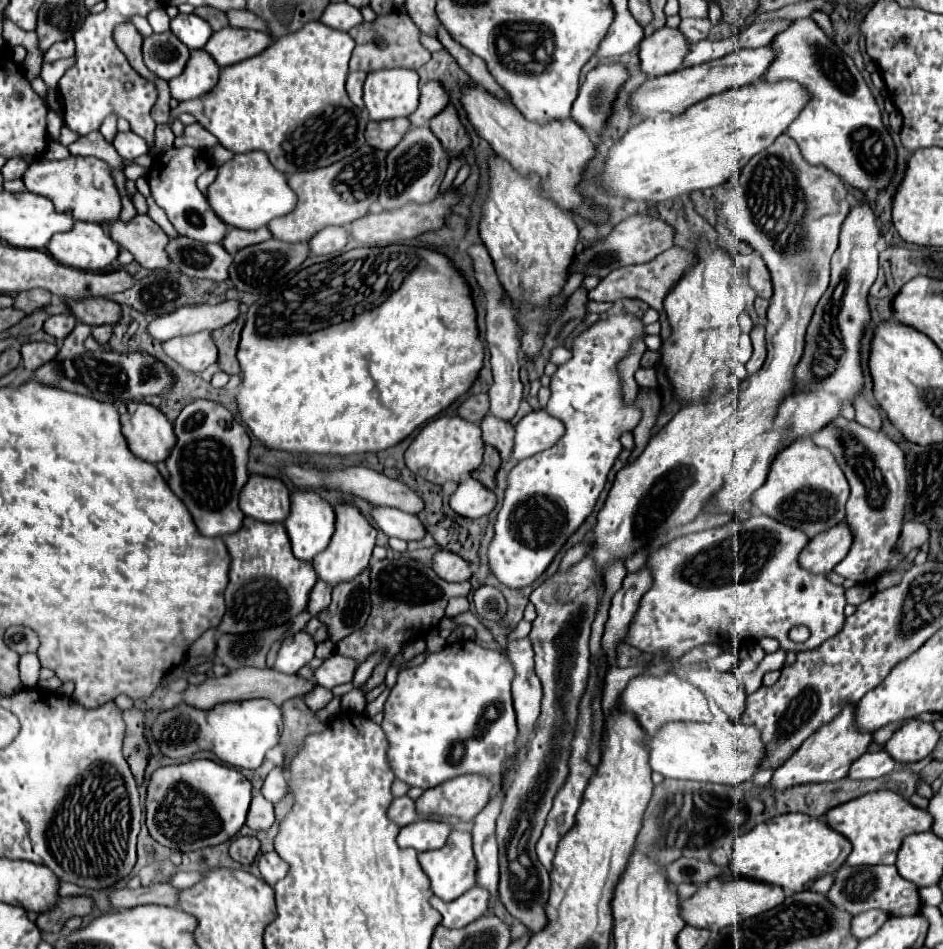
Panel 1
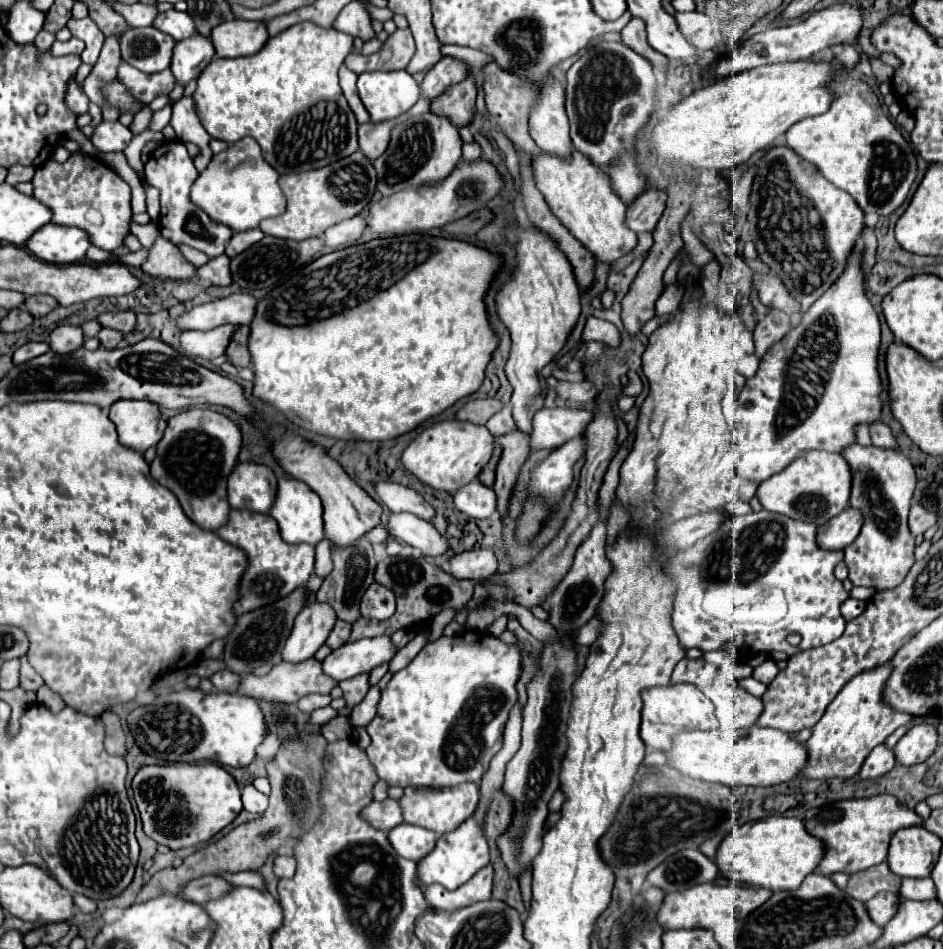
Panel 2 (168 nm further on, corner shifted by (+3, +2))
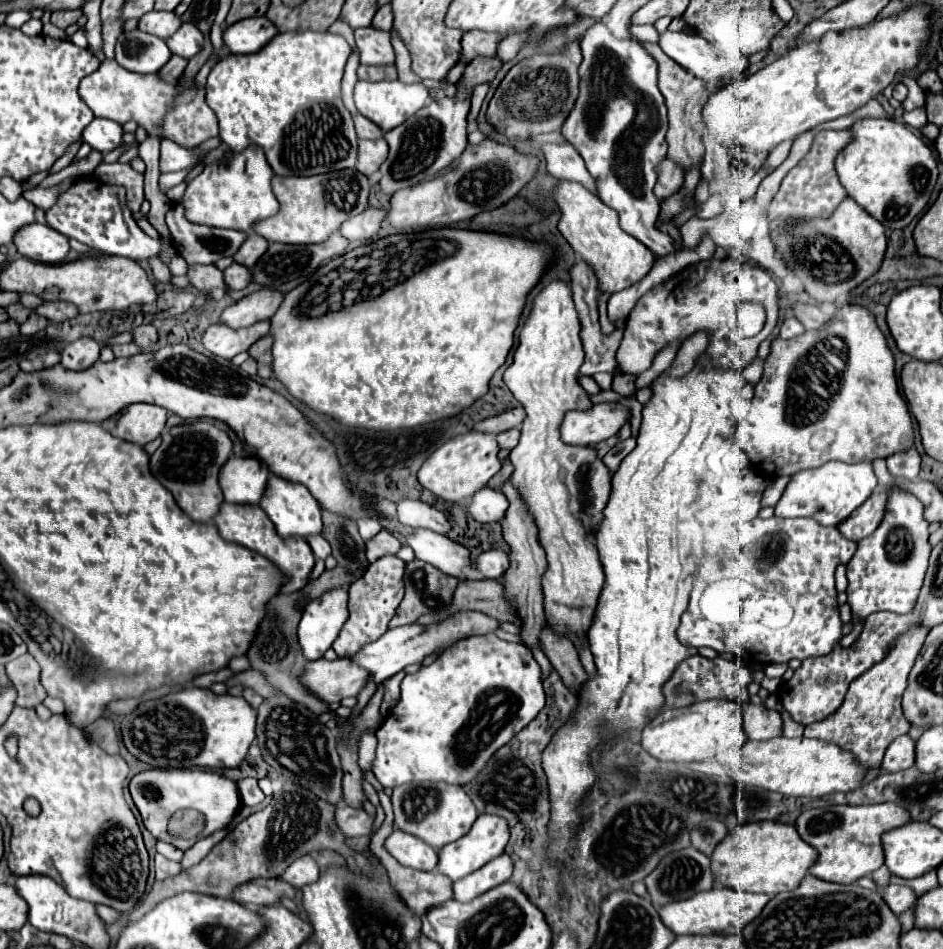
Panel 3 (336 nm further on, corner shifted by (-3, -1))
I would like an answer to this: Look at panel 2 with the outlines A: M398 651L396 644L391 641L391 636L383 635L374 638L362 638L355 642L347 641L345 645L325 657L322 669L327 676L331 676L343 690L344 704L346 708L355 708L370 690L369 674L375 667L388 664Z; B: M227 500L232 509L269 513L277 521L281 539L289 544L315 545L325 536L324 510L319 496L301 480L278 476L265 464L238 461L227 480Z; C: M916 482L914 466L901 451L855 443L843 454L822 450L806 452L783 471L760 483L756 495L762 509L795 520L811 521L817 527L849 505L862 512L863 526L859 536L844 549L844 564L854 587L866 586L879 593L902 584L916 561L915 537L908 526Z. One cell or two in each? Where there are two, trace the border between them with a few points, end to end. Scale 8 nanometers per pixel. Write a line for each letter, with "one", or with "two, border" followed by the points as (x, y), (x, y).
A: two, border (368, 674), (358, 673), (338, 683)
B: two, border (279, 476), (276, 483), (275, 497), (273, 504), (268, 509), (269, 512)
C: two, border (841, 455), (844, 457), (851, 472), (850, 504)

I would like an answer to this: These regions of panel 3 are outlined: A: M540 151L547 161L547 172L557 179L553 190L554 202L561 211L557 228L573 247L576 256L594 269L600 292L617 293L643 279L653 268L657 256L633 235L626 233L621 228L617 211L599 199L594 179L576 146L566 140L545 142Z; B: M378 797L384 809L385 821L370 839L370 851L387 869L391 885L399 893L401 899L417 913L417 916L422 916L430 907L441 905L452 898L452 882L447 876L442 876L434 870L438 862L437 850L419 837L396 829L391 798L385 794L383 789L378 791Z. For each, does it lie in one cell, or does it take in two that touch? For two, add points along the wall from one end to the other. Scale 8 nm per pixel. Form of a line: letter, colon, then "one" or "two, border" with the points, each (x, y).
A: two, border (557, 180), (580, 182), (595, 194)
B: two, border (394, 827), (383, 843), (384, 848), (405, 866), (418, 870), (434, 870)

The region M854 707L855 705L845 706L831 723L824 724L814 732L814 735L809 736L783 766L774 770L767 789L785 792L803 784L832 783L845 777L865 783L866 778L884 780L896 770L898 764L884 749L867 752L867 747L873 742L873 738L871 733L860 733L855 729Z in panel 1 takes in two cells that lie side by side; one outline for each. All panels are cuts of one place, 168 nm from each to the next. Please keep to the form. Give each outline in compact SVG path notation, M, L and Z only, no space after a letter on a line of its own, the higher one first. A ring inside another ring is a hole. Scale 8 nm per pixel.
M845 706L831 723L824 724L809 736L783 766L774 770L767 789L785 792L803 784L832 783L847 777L851 762L866 753L868 745L873 742L871 733L860 733L855 729L854 707Z
M882 750L862 754L850 764L847 777L857 782L865 783L866 778L881 778L884 780L897 767L896 761Z

